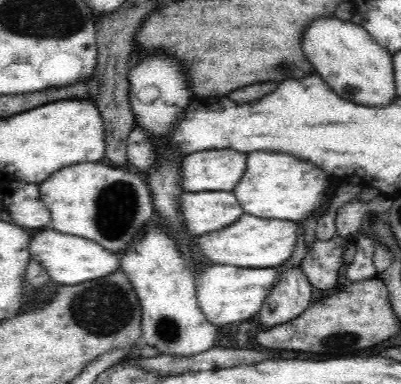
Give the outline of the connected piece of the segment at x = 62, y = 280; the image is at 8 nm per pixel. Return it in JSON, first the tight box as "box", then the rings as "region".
{"box":[30,227,122,287],"region":[[[52,227],[42,229],[36,237],[30,239],[30,259],[34,259],[48,273],[48,277],[52,277],[52,285],[68,285],[68,287],[82,285],[84,281],[96,277],[104,277],[122,267],[122,259],[112,255],[96,241],[76,235],[64,235],[60,231],[54,231]]]}

